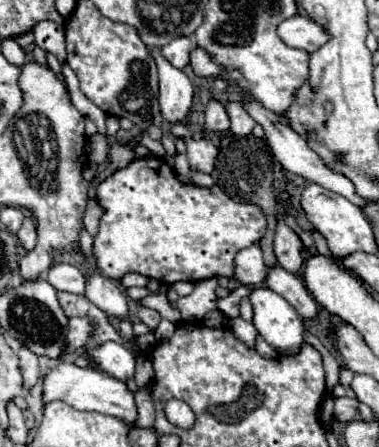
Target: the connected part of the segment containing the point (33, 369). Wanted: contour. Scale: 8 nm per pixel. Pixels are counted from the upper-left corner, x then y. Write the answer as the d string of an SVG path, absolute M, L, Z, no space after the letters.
M25 346L17 352L19 356L19 370L21 370L21 376L23 376L23 386L29 390L35 386L35 382L39 380L39 356L29 352Z

